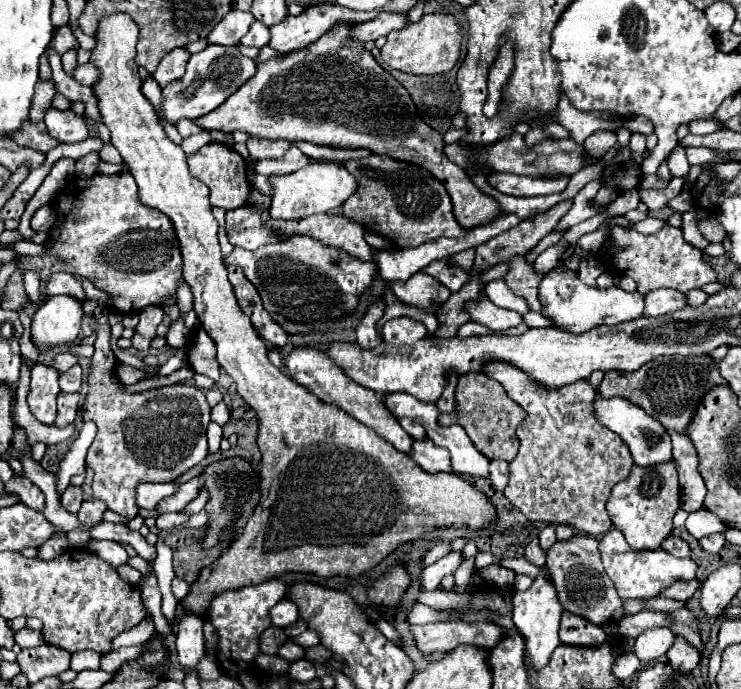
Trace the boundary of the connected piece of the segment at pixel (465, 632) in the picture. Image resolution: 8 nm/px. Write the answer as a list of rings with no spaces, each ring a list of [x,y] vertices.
[[[462,621],[428,623],[414,625],[410,627],[410,631],[416,639],[418,649],[424,653],[452,651],[460,643],[492,647],[494,643],[500,643],[506,637],[504,627],[498,627],[496,623],[462,623]]]

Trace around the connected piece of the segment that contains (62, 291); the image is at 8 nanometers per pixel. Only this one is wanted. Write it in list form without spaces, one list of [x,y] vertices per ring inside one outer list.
[[[50,273],[44,289],[46,289],[48,295],[72,295],[80,301],[86,299],[86,295],[82,291],[82,285],[68,273]]]

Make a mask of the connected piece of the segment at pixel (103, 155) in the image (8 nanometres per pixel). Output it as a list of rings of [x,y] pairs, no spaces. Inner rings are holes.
[[[106,144],[99,152],[100,158],[108,163],[120,164],[123,162],[121,155],[112,144]]]

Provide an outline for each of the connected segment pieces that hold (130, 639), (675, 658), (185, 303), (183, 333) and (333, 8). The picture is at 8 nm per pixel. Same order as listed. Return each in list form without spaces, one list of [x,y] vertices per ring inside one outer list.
[[[144,619],[140,621],[136,627],[120,633],[114,641],[112,641],[112,649],[120,649],[120,647],[128,647],[128,645],[142,645],[146,643],[152,635],[156,635],[156,629],[154,629],[154,623],[152,619]]]
[[[676,635],[672,647],[668,649],[668,661],[672,663],[672,667],[676,667],[676,671],[692,671],[698,661],[700,661],[700,653],[694,645],[690,645],[682,635]]]
[[[182,283],[178,285],[178,293],[176,293],[176,299],[178,299],[178,307],[180,307],[180,313],[186,313],[192,309],[192,291],[188,289],[188,283]]]
[[[180,317],[174,325],[170,325],[170,329],[168,329],[168,333],[166,333],[166,341],[168,341],[168,345],[172,345],[174,349],[186,347],[186,343],[188,343],[188,329],[184,327],[182,317]]]
[[[324,3],[324,5],[314,5],[306,7],[300,15],[292,17],[288,15],[284,21],[276,23],[270,27],[270,43],[278,53],[288,53],[306,47],[308,43],[316,41],[322,37],[326,31],[332,29],[334,23],[346,21],[346,23],[364,23],[368,19],[374,19],[378,11],[372,11],[368,15],[360,11],[348,11],[340,5]]]

